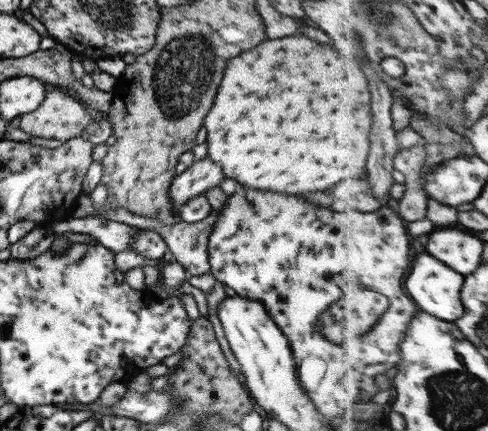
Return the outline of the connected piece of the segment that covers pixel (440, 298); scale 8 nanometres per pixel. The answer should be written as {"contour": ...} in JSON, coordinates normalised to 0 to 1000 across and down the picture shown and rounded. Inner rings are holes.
{"contour":[[[865,587],[844,610],[844,636],[836,638],[834,668],[836,680],[844,684],[844,694],[852,694],[855,710],[861,717],[869,717],[873,726],[891,731],[910,745],[932,747],[955,724],[949,705],[947,661],[951,661],[951,638],[922,624],[914,610],[898,606],[893,596]]]}

